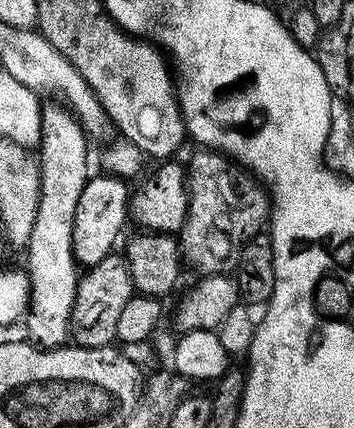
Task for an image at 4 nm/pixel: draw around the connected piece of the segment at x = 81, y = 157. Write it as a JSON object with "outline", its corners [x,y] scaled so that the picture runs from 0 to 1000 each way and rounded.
{"outline":[[[153,234],[105,266],[105,376],[110,383],[110,474],[71,591],[71,638],[88,661],[88,701],[71,736],[73,787],[124,813],[192,797],[201,713],[212,699],[218,614],[201,589],[206,505],[218,467],[249,421],[246,322],[223,278],[175,236]]]}

